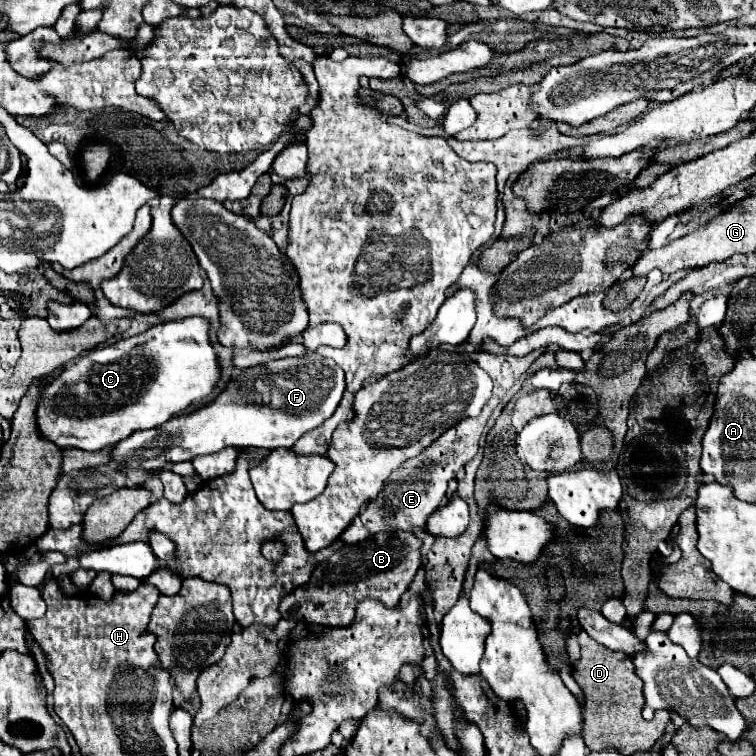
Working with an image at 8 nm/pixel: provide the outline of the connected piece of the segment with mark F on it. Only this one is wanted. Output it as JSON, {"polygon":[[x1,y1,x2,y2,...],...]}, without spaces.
{"polygon":[[306,353,302,357,290,357,290,359,278,359,278,361,254,365,244,369,240,375,232,377,226,383,226,389,206,407,200,407,194,413,188,413,182,417,172,417,160,427,132,433,126,441,120,441,114,447,112,459,120,465,142,467,142,469,162,469,170,463,190,461,196,455,210,455,230,445,240,449,292,447,304,433,320,427,334,413,334,409,342,399,344,387,346,387,344,371,332,359,320,357,318,353]]}

